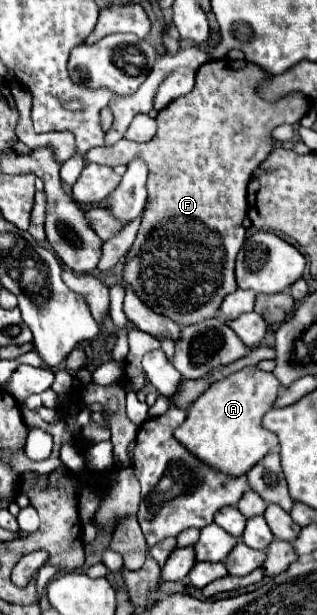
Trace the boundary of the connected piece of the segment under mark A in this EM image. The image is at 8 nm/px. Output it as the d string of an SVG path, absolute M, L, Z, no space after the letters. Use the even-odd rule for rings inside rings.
M246 367L222 381L214 381L210 389L190 405L188 417L174 431L174 437L194 453L194 457L202 459L208 467L214 467L214 471L222 471L224 475L244 475L264 455L278 449L278 437L260 425L262 417L274 407L278 387L278 379L258 367Z

